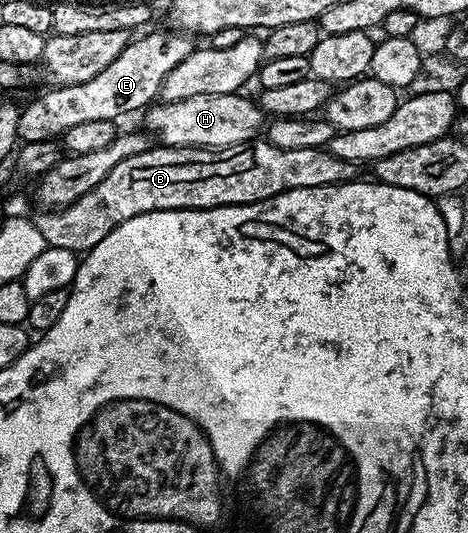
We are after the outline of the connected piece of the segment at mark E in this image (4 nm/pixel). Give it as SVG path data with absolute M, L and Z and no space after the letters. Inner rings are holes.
M187 33L148 34L145 38L133 37L127 48L120 53L114 64L109 64L94 76L94 80L60 84L57 90L48 90L40 94L27 107L20 111L18 132L24 142L59 139L65 131L74 128L74 124L87 124L90 120L120 120L123 114L143 111L157 101L162 84L170 72L194 48L194 42Z

